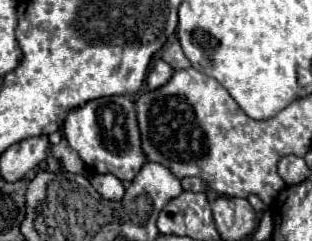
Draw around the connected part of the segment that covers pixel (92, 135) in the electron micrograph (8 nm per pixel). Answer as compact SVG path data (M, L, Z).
M128 96L96 98L70 110L64 122L64 136L70 148L78 152L90 170L98 174L112 174L122 182L132 182L132 178L148 160L142 150L136 106Z

